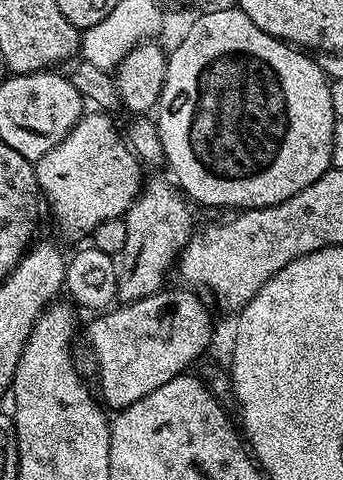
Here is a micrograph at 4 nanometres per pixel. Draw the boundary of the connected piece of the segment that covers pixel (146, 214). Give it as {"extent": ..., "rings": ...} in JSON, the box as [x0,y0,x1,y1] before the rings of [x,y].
{"extent":[117,176,195,303],"rings":[[[151,176],[124,213],[127,243],[119,255],[117,270],[117,301],[128,303],[162,292],[165,276],[176,266],[181,252],[195,232],[190,202],[168,176]]]}

